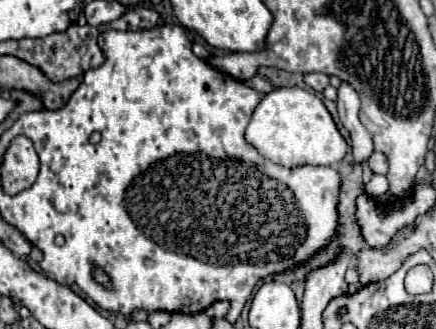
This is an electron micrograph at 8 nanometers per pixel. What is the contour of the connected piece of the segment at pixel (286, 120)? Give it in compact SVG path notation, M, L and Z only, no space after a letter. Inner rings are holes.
M298 86L276 88L268 94L262 94L260 104L252 112L244 138L264 158L286 168L296 168L304 164L338 164L348 150L346 140L340 136L322 100L312 90L304 90Z

